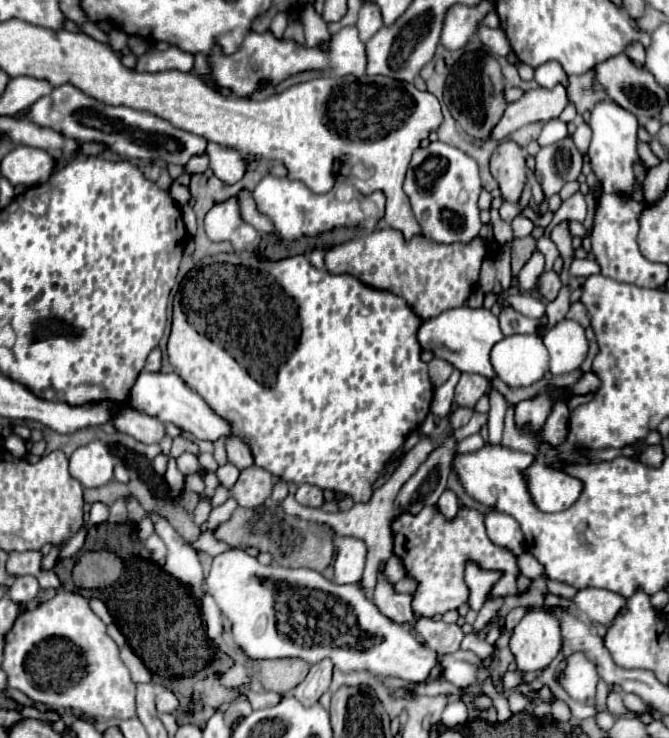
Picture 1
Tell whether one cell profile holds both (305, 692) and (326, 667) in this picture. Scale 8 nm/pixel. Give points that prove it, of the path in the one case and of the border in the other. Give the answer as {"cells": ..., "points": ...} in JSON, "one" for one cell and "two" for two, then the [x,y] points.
{"cells":"one","points":[[316,677]]}

